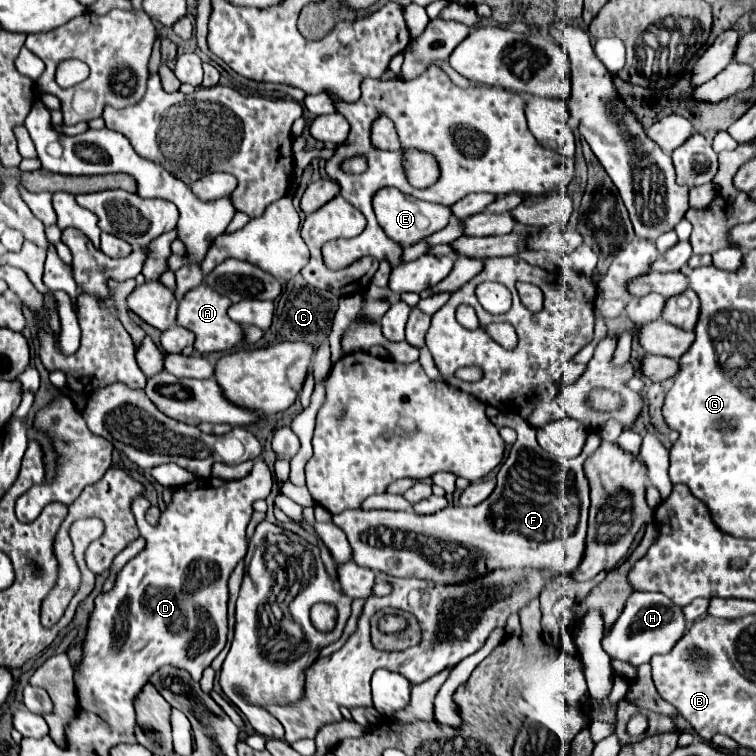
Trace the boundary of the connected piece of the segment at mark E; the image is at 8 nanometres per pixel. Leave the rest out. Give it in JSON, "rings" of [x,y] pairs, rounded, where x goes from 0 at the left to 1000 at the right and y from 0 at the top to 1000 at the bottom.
{"rings":[[[505,249],[505,251],[497,254],[495,280],[497,280],[497,288],[500,288],[503,299],[505,299],[505,304],[513,310],[513,315],[519,315],[532,328],[548,325],[550,320],[561,317],[563,312],[585,304],[598,288],[598,278],[593,272],[550,265],[545,259],[537,259],[532,254],[526,254],[524,249]]]}

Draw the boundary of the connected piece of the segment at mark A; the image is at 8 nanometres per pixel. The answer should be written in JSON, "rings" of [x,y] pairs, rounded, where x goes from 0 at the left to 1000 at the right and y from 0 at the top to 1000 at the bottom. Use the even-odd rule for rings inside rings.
{"rings":[[[270,373],[265,378],[254,381],[251,386],[246,386],[243,394],[238,397],[238,405],[235,405],[235,429],[243,431],[243,434],[251,434],[257,439],[258,452],[255,458],[265,468],[307,463],[310,458],[315,458],[323,450],[320,431],[302,421],[304,402],[307,399],[302,397],[302,392],[291,392],[283,381],[278,381]]]}

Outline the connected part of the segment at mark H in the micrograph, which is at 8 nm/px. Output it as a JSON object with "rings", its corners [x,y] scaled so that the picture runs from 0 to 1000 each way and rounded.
{"rings":[[[836,786],[828,796],[825,810],[812,823],[807,836],[799,841],[796,854],[804,862],[807,870],[833,876],[839,881],[847,881],[852,876],[860,876],[865,865],[886,862],[899,841],[905,841],[907,823],[905,810],[899,802],[889,799],[878,786]]]}

